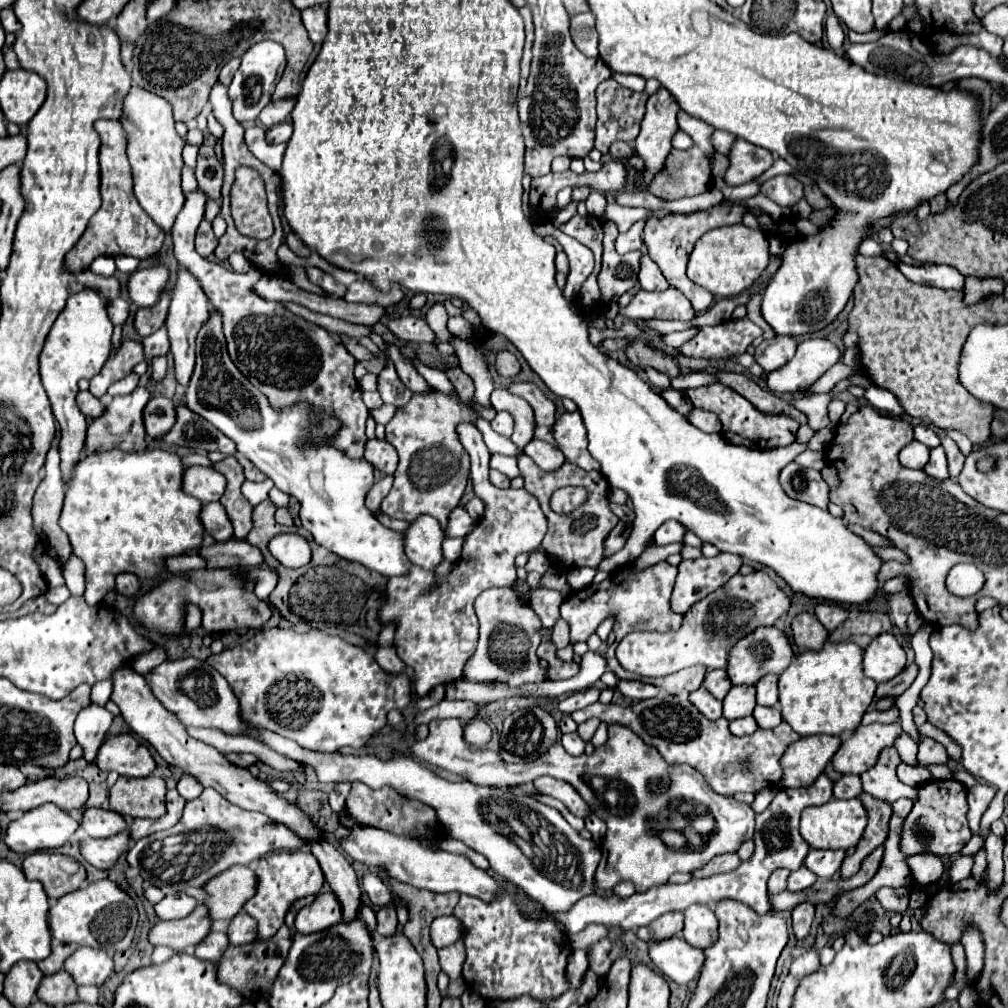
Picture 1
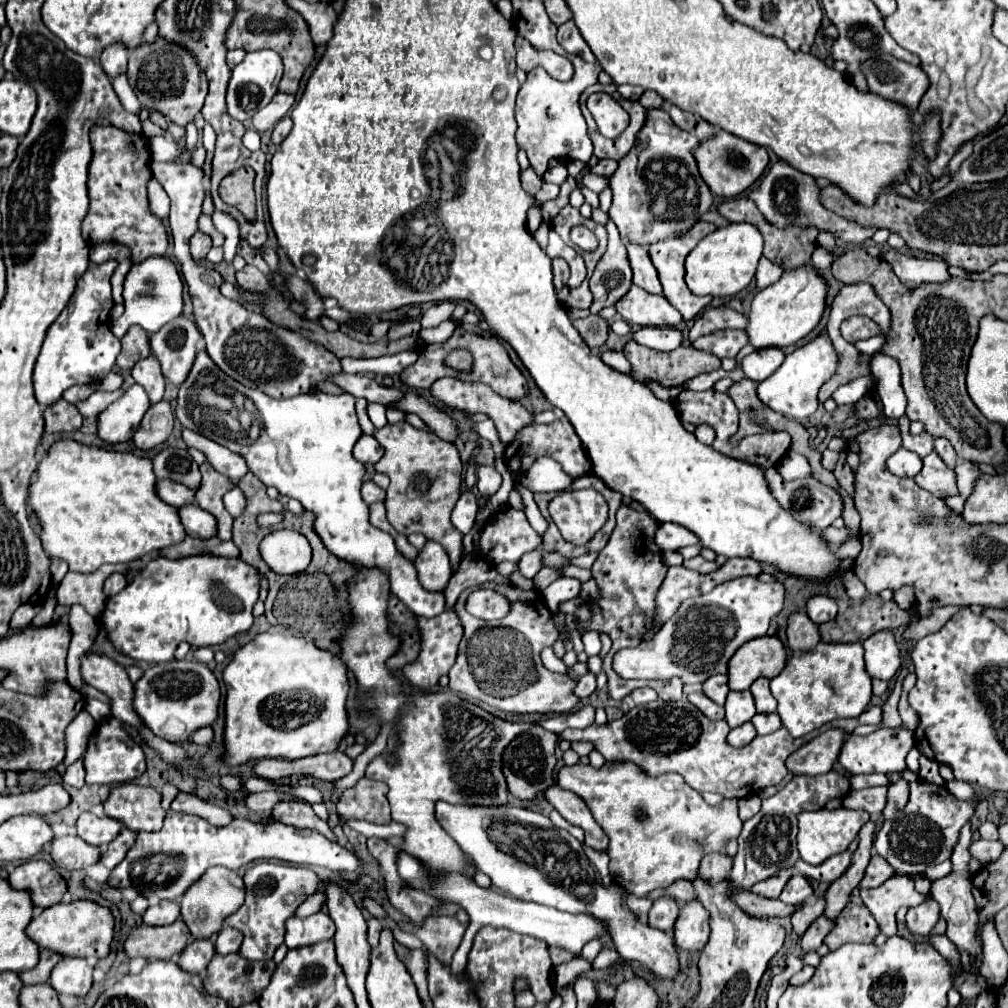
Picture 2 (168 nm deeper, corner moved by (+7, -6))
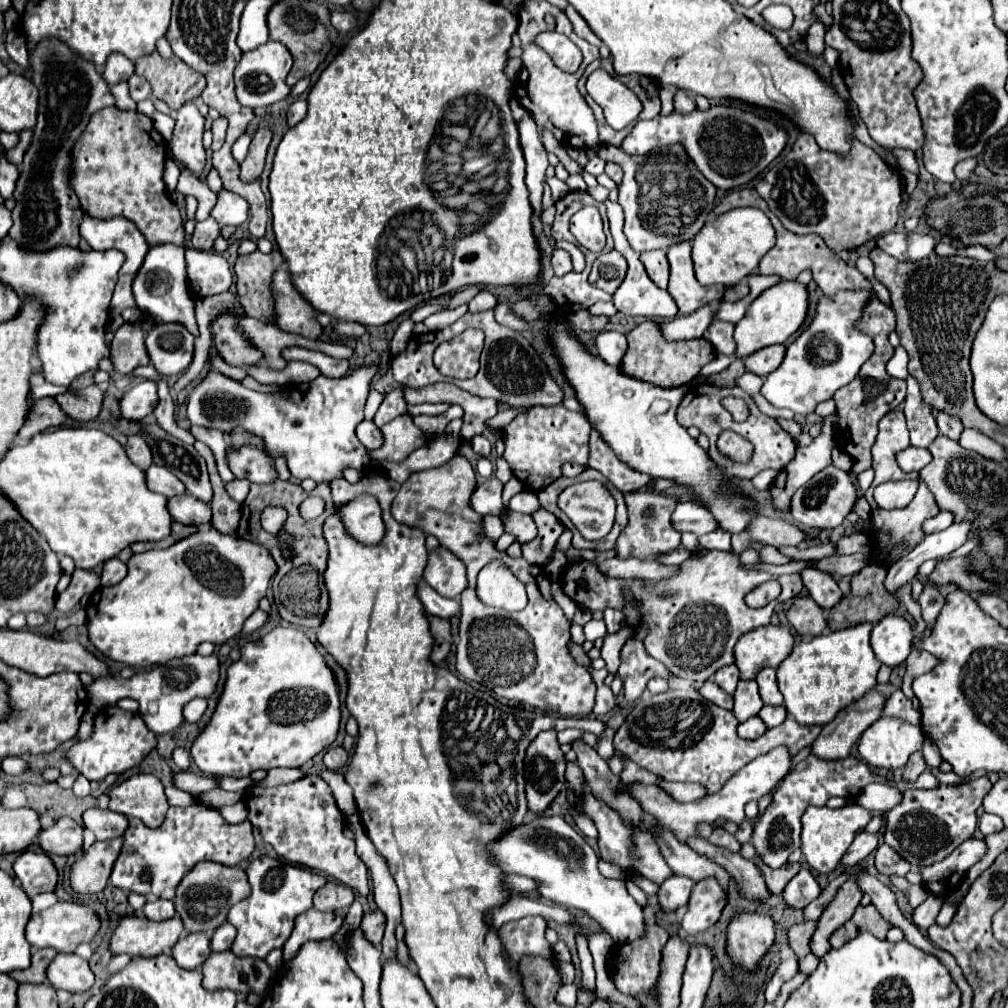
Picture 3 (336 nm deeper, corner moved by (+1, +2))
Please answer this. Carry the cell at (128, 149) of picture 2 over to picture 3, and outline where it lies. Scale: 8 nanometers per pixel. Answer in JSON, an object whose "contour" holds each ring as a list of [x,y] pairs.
{"contour":[[[119,108],[95,112],[73,148],[75,166],[71,186],[81,200],[83,212],[99,220],[109,220],[113,216],[131,220],[145,236],[149,246],[183,246],[183,220],[163,182],[165,150],[163,136],[155,130],[153,120],[145,114],[137,110],[125,112]]]}

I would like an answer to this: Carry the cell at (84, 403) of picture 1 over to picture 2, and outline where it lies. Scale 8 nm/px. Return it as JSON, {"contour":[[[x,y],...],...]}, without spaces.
{"contour":[[[57,400],[57,404],[45,408],[45,432],[73,432],[83,424],[83,416],[77,408],[65,400]]]}

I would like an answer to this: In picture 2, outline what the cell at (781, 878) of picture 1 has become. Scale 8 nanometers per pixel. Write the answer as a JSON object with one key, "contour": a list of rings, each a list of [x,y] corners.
{"contour":[[[793,868],[781,870],[781,872],[777,872],[777,874],[773,874],[769,880],[755,884],[751,890],[753,890],[755,894],[759,894],[759,896],[765,896],[765,898],[779,898],[783,886],[787,884],[787,880],[789,880],[791,876],[793,876]]]}

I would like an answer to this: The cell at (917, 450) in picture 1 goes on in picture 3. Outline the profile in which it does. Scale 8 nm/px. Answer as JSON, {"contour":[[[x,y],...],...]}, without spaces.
{"contour":[[[909,446],[897,454],[897,464],[903,472],[919,472],[931,460],[931,452],[925,448]]]}

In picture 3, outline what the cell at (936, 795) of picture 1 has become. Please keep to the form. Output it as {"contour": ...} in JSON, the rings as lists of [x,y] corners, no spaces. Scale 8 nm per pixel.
{"contour":[[[987,776],[971,784],[939,784],[933,790],[905,790],[903,800],[887,812],[885,844],[913,866],[931,866],[945,860],[977,828],[977,810],[991,790]]]}

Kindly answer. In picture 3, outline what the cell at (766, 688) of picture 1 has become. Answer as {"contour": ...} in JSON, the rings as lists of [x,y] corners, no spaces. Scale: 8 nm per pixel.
{"contour":[[[763,668],[757,674],[757,684],[759,684],[759,694],[761,694],[765,704],[771,704],[771,706],[783,704],[783,694],[779,692],[777,676],[775,676],[773,668]]]}

